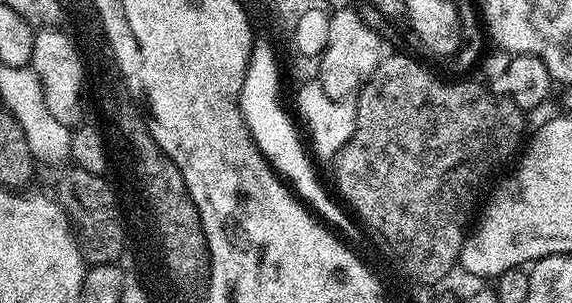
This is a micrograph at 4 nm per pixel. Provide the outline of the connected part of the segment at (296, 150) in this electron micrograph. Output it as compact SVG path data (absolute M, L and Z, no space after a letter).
M257 36L249 55L248 71L240 91L240 107L246 120L246 126L253 135L257 147L265 154L267 161L287 184L295 191L303 204L329 228L336 230L343 238L355 243L360 237L361 228L353 216L318 181L311 154L300 139L300 135L280 103L280 69L271 41Z

